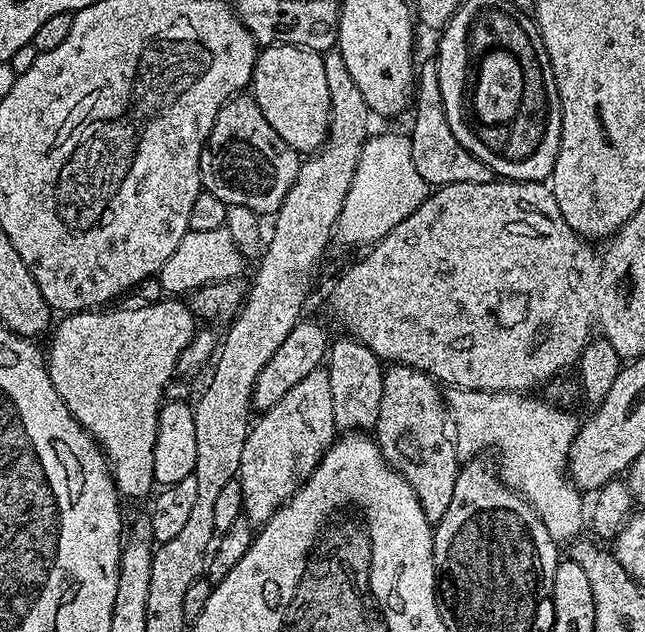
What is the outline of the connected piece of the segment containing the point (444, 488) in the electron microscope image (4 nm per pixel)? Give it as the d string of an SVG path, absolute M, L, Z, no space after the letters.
M393 363L384 374L382 402L378 406L374 429L374 439L380 445L384 461L406 478L422 506L422 514L426 514L428 523L433 526L450 506L454 482L462 467L446 419L446 400L439 390L437 381L427 372L409 368L406 364Z

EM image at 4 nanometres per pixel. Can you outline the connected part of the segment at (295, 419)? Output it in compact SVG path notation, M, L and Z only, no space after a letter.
M323 367L315 368L298 386L293 386L273 408L263 409L260 421L248 430L246 446L242 446L242 462L238 477L242 486L242 515L253 526L262 526L292 496L308 476L320 465L324 452L338 436L334 418L334 394L330 394L330 378Z

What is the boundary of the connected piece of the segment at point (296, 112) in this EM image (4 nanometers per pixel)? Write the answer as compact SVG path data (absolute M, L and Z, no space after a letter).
M269 44L257 55L256 65L252 71L250 95L255 100L258 110L278 130L282 142L286 142L294 151L311 154L321 148L328 137L328 115L330 114L330 90L326 86L326 66L324 57L309 48L299 48L289 44Z

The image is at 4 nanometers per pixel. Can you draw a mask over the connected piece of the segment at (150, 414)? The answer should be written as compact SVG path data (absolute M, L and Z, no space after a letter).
M161 298L157 304L142 306L142 310L112 308L74 312L61 320L64 321L61 324L59 321L51 333L52 345L46 348L50 382L54 382L54 390L58 390L70 414L107 456L108 466L116 479L116 490L121 497L128 499L129 496L132 500L139 496L147 497L154 488L154 446L159 410L166 400L167 386L176 376L178 358L198 331L198 321L180 298Z

